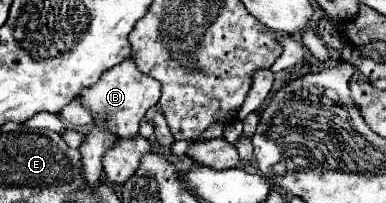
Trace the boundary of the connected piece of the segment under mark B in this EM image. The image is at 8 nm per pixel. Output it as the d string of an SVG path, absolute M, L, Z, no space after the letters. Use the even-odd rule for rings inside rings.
M125 59L117 67L103 73L103 77L91 89L83 89L83 93L77 99L93 113L93 121L101 129L107 129L117 137L133 137L139 131L139 121L145 117L149 107L159 103L159 97L159 81L155 81L149 75L143 75L131 59Z

